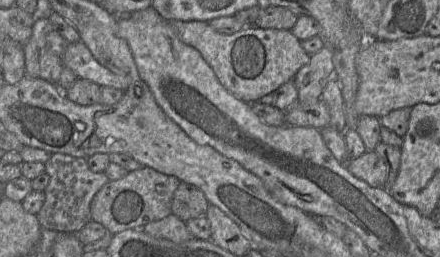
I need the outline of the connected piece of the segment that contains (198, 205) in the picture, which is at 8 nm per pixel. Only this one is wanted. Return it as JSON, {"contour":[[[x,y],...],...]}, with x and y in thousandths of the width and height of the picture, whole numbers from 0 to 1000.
{"contour":[[[409,708],[393,759],[389,829],[423,864],[464,840],[475,798],[452,732]]]}

